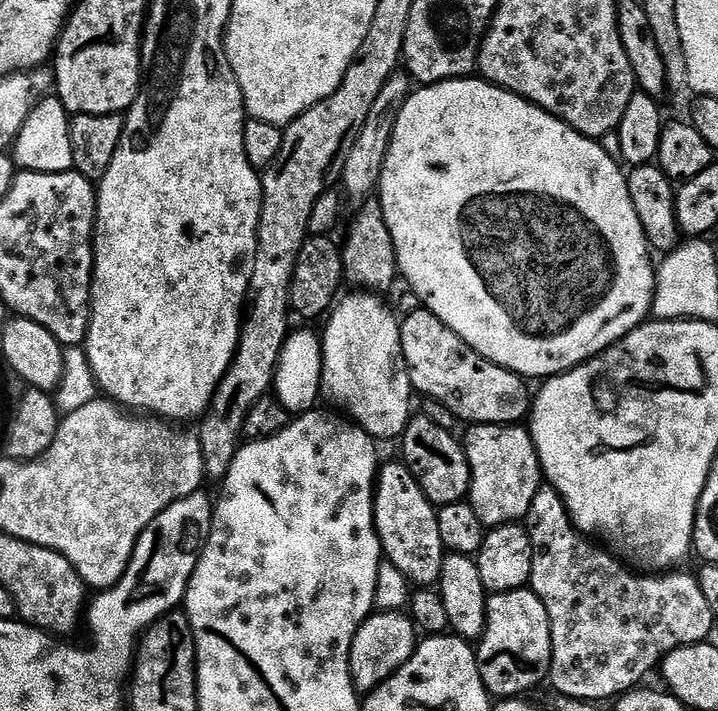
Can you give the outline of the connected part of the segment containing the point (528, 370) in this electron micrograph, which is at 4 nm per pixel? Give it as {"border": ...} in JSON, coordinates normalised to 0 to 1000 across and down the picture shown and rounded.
{"border":[[[673,110],[618,113],[614,118],[581,122],[570,135],[565,149],[560,149],[554,172],[549,172],[546,198],[529,246],[526,280],[543,335],[549,335],[556,387],[568,398],[564,401],[572,411],[586,421],[589,432],[607,443],[623,461],[632,464],[649,487],[719,529],[762,532],[792,523],[859,484],[872,470],[898,454],[908,437],[914,406],[911,366],[908,371],[911,360],[903,347],[894,315],[889,312],[883,287],[877,284],[870,238],[861,229],[859,221],[854,215],[852,221],[836,203],[840,201],[799,184],[759,152]]]}

